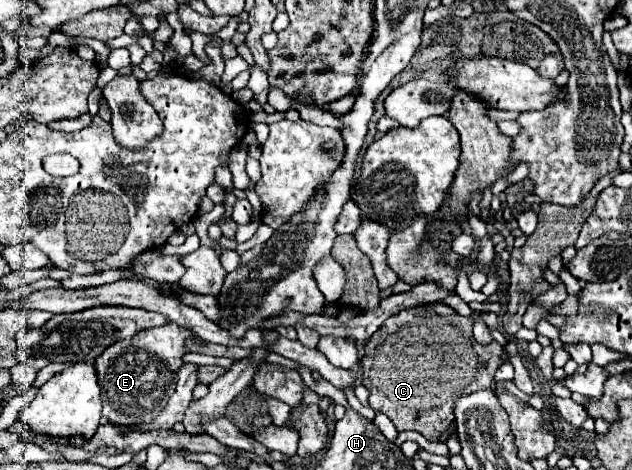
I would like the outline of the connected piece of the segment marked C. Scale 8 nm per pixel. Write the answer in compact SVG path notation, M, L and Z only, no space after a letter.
M433 303L429 307L405 309L399 315L389 317L377 333L367 341L363 365L363 387L369 391L369 405L387 415L393 425L403 429L419 431L429 441L439 441L439 435L453 423L453 403L469 391L489 389L499 369L499 357L503 347L483 347L473 339L473 319L457 315L451 307Z

